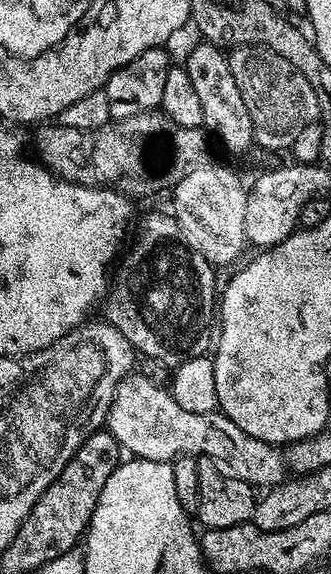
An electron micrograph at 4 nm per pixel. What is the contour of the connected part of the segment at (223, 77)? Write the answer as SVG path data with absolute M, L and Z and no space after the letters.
M198 42L187 54L184 67L188 78L192 78L192 86L196 89L200 107L204 110L203 125L211 133L214 131L219 142L230 152L246 152L250 147L253 149L256 144L254 127L248 118L248 106L244 106L244 98L240 98L236 78L232 78L229 55L217 44Z

